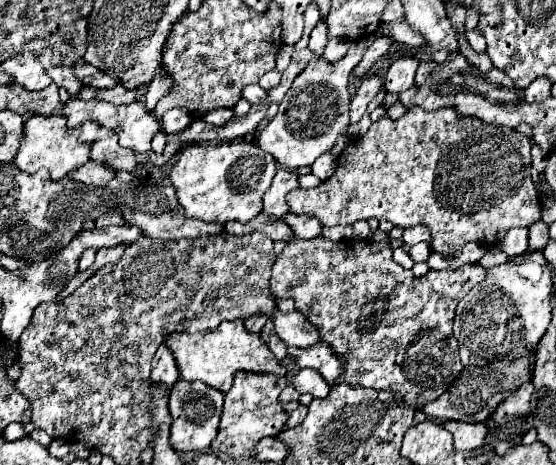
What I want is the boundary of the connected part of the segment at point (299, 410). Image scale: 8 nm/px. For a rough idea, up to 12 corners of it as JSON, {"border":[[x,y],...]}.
{"border":[[293,405],[287,427],[297,427],[307,415],[307,407]]}

